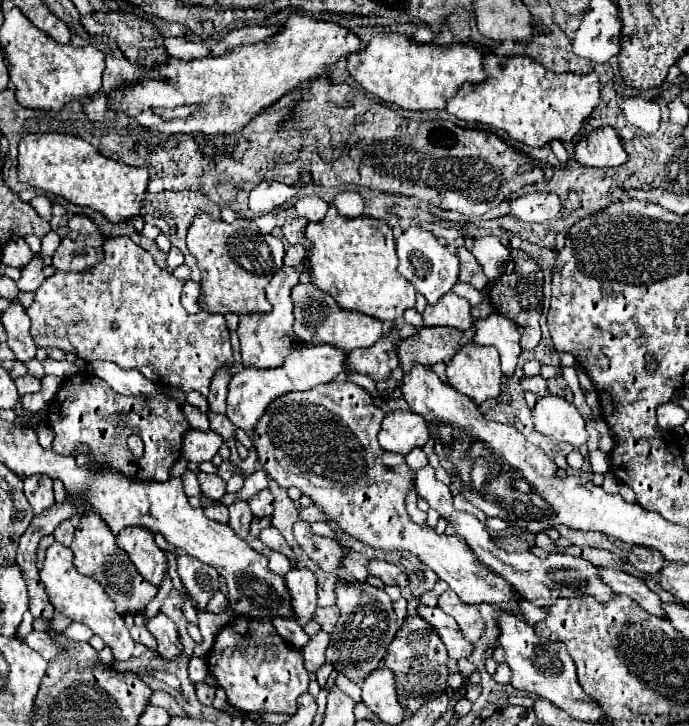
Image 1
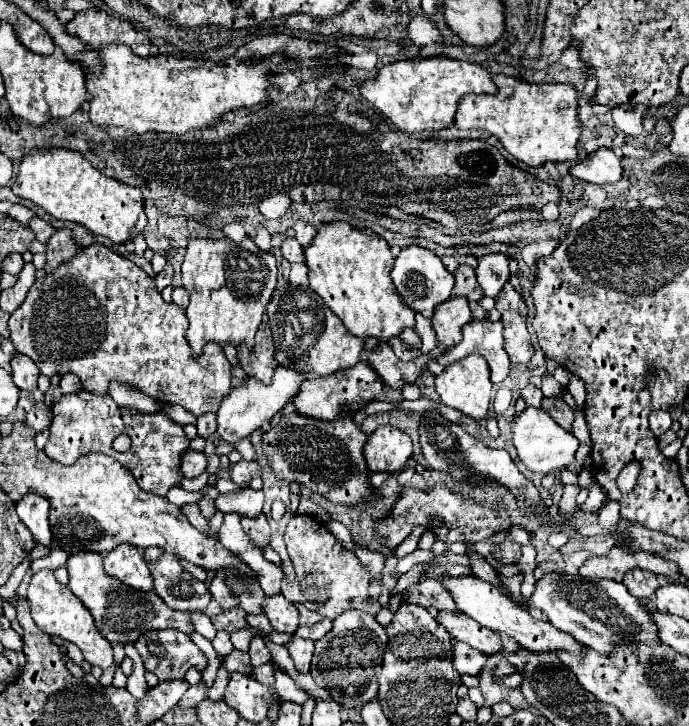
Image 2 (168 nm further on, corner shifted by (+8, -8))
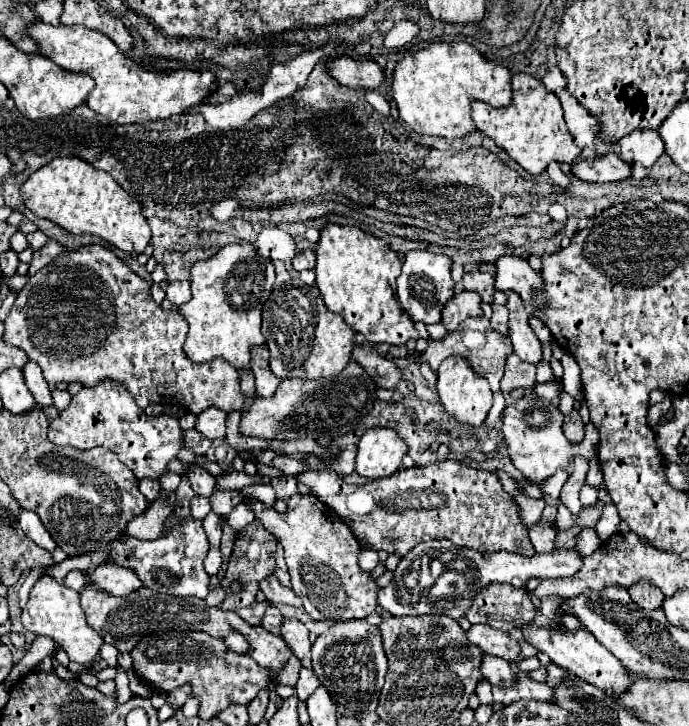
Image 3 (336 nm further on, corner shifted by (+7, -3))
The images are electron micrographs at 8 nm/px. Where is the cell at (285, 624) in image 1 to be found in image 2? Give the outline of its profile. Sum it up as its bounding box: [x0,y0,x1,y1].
[247,615,273,635]

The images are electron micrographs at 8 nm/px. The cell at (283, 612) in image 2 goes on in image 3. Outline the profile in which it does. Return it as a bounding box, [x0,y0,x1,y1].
[260,606,282,634]

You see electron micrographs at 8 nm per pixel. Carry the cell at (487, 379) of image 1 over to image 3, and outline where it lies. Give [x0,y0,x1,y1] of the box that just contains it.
[436,356,492,426]

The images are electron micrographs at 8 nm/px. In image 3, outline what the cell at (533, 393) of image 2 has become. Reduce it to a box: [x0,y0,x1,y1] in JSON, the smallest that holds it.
[534,382,564,406]

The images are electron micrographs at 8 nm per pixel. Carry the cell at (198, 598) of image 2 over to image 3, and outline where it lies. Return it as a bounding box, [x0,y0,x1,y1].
[106,516,210,598]

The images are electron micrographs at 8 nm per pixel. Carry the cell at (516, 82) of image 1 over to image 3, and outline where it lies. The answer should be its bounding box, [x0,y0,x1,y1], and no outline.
[472,72,580,176]

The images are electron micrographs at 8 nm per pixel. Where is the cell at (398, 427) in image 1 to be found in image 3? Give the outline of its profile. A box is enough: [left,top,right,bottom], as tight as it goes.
[354,428,406,478]

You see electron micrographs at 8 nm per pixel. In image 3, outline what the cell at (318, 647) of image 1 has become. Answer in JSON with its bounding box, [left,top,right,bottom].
[280,618,312,668]

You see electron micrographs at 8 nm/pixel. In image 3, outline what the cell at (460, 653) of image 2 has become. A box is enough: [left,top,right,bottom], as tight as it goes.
[480,654,518,688]

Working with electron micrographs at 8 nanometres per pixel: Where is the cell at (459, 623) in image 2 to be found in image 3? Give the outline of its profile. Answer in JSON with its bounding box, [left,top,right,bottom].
[468,624,520,662]

